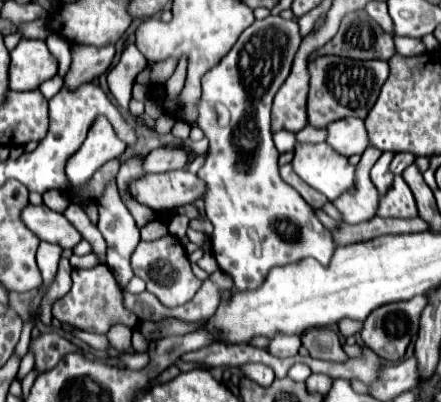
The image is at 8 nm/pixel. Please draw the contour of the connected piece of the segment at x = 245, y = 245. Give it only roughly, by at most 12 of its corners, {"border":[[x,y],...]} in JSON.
{"border":[[267,16],[203,76],[211,248],[233,290],[329,264],[281,176],[271,102],[301,44]]}

